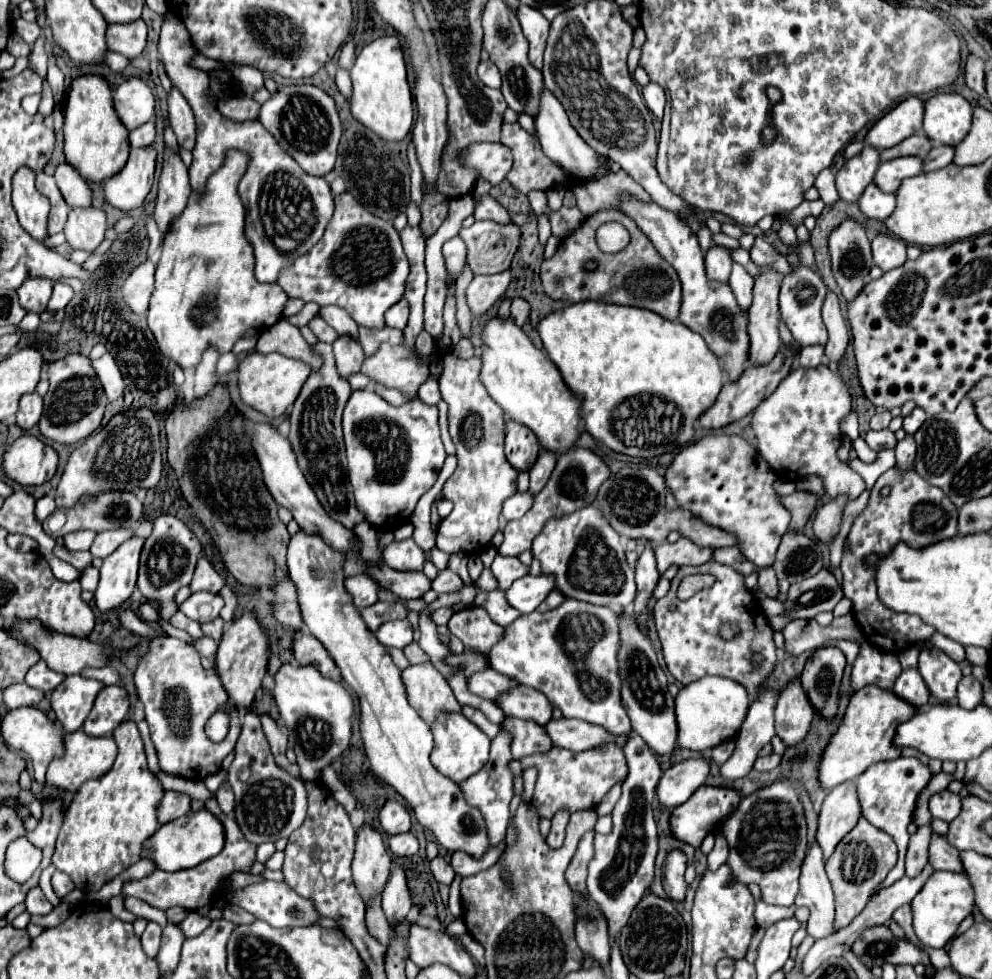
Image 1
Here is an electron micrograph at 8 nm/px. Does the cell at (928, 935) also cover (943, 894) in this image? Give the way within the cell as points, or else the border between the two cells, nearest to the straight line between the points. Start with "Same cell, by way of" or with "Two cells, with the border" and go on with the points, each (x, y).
Same cell, by way of (936, 914)

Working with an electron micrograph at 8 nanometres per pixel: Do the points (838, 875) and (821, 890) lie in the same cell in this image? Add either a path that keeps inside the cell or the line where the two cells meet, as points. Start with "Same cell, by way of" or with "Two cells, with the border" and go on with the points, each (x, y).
Two cells, with the border (824, 863), (825, 870), (828, 876), (828, 881), (831, 883), (832, 891), (834, 894), (834, 923), (835, 926), (838, 927), (838, 929)

